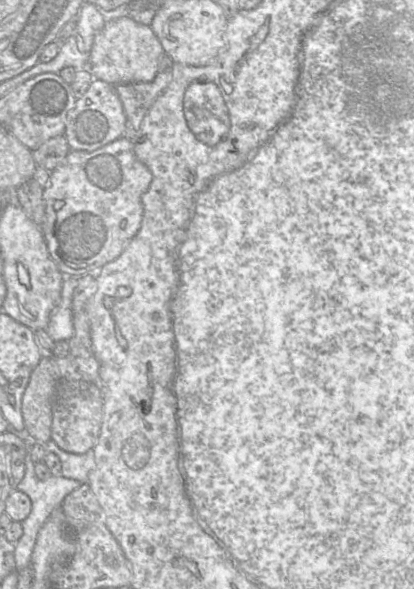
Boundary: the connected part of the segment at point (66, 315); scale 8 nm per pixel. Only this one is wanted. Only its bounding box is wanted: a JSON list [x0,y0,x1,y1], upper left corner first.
[46,277,79,342]

